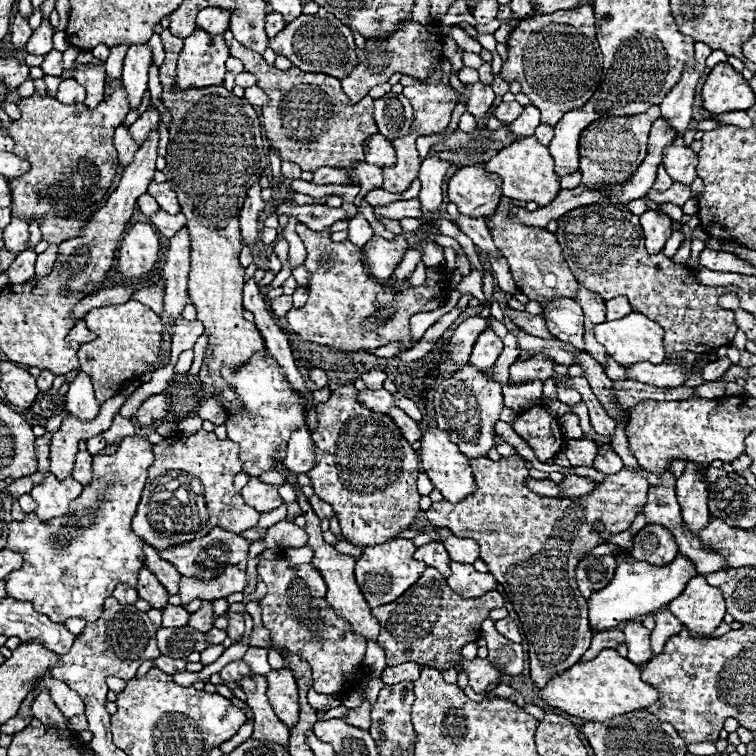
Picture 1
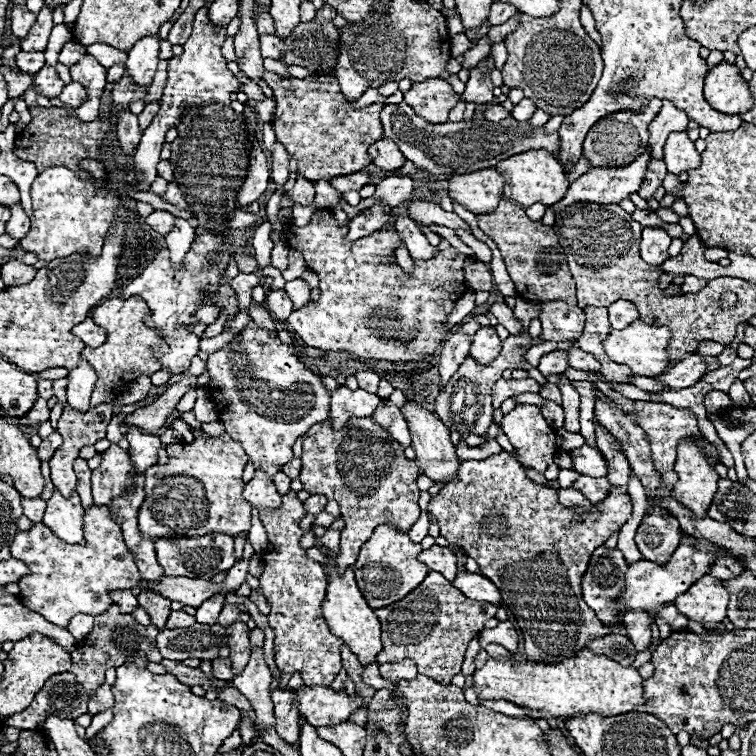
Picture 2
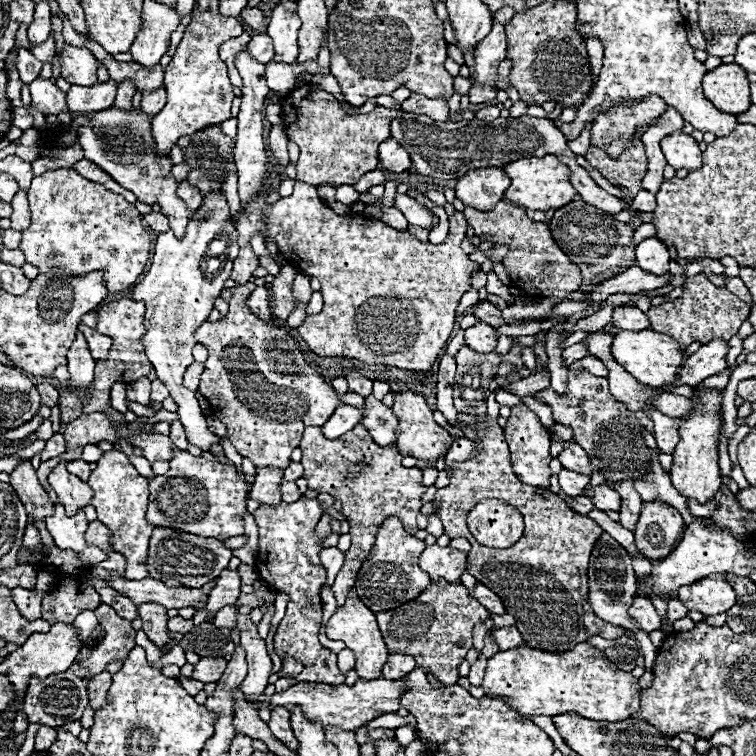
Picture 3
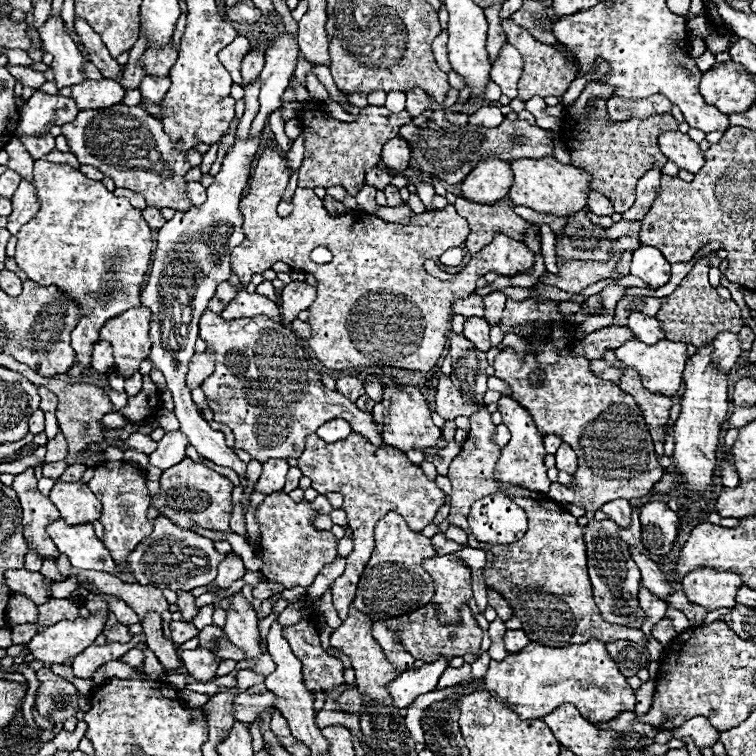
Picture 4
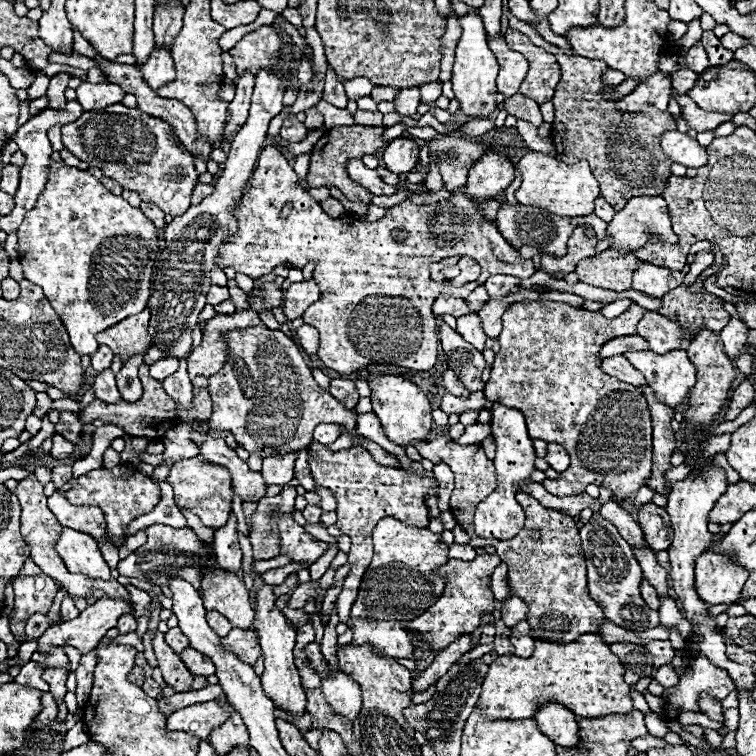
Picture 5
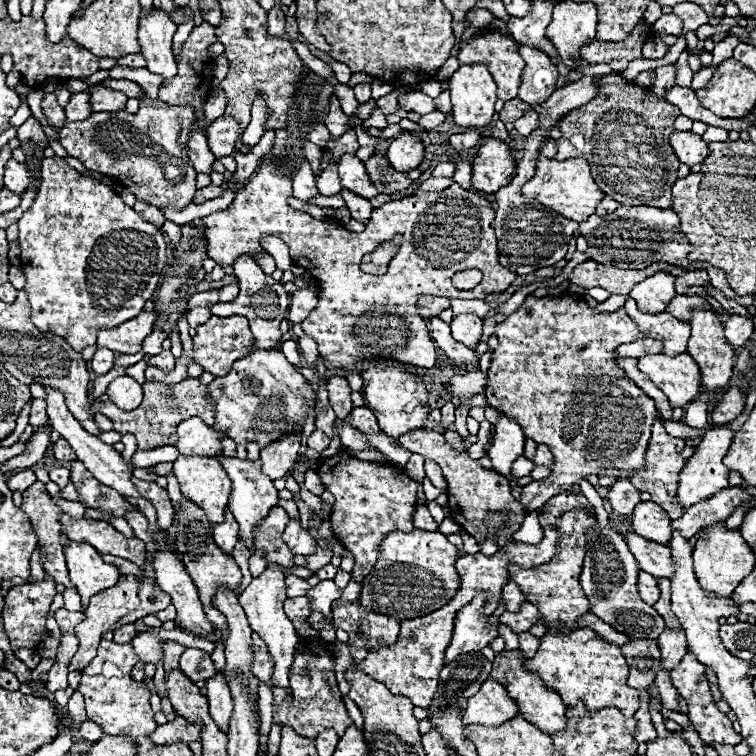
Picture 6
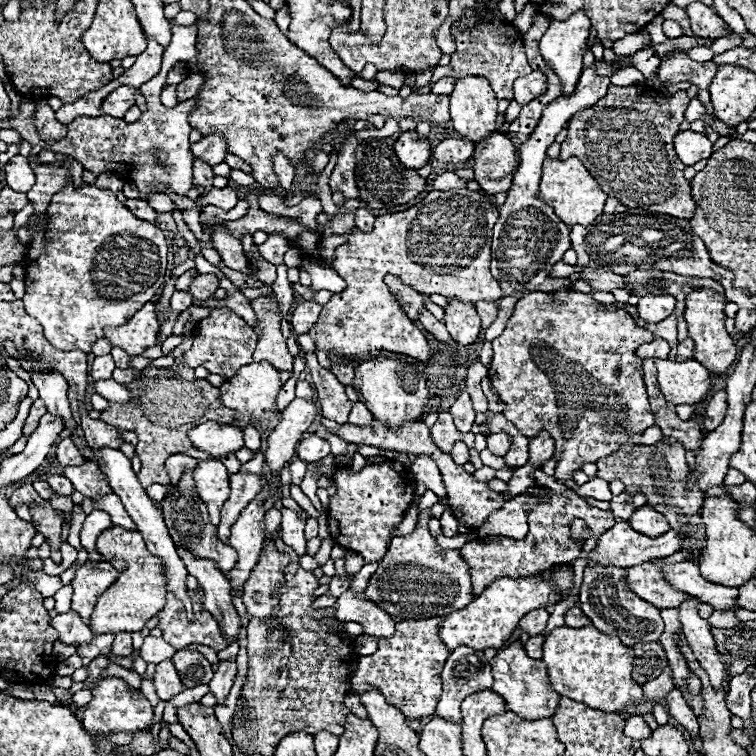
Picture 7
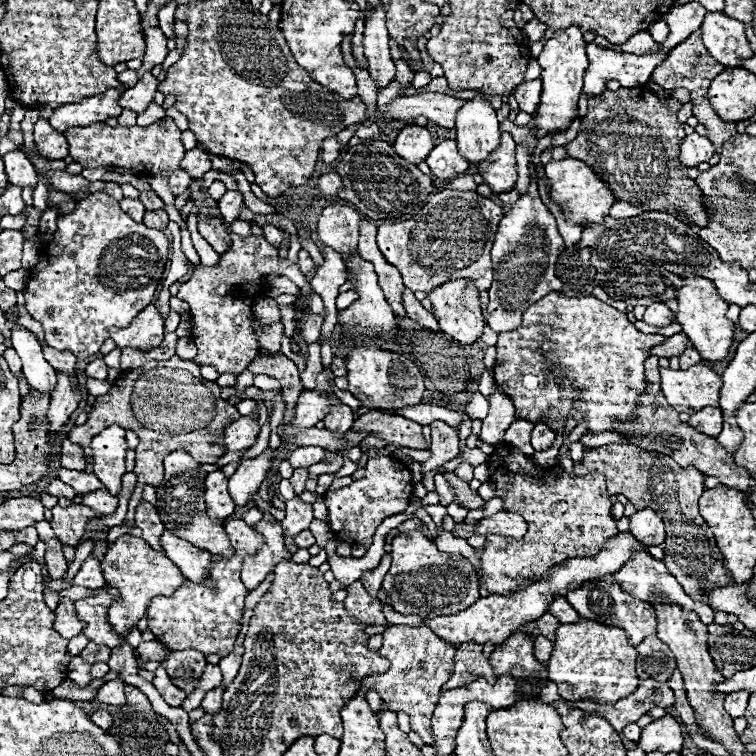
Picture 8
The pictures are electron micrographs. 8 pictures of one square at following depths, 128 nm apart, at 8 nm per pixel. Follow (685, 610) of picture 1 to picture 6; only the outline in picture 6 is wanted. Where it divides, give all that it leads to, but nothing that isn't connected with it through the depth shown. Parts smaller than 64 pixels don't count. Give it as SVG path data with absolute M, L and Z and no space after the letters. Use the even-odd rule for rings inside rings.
M714 524L704 528L704 536L698 538L692 560L694 560L694 572L704 592L714 594L716 598L730 598L734 588L752 572L754 568L754 552L752 548L742 540L738 530L728 530L726 524Z

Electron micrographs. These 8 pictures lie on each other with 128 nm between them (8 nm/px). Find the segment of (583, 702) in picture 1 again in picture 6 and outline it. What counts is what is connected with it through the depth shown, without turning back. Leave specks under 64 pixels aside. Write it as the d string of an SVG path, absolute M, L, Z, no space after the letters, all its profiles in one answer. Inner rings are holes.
M576 628L574 632L564 636L542 636L536 656L526 660L526 664L530 664L530 672L542 676L546 688L562 696L566 706L584 702L588 712L618 708L624 716L634 716L640 708L640 692L626 684L628 664L620 654L620 646L602 640L590 628ZM488 678L480 692L468 700L464 712L464 724L502 724L518 716L518 704L510 698L508 690L496 680Z

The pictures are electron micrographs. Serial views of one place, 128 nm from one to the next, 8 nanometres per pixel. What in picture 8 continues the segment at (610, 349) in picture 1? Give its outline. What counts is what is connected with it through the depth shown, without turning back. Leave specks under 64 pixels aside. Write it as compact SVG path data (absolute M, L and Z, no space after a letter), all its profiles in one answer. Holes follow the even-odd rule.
M694 364L688 370L660 368L662 392L672 408L694 414L700 408L716 406L722 378L704 364Z

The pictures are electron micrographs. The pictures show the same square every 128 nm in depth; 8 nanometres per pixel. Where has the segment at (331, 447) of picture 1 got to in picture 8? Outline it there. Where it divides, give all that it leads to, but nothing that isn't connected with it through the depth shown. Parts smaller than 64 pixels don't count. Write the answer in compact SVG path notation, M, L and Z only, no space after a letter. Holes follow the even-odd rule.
M394 456L370 458L366 462L364 478L354 480L350 486L338 488L324 496L324 502L330 512L328 524L330 524L330 530L334 532L334 538L338 538L340 542L346 542L346 544L370 548L374 530L380 526L380 522L384 518L402 514L408 508L412 490L414 490L414 480L404 462L400 462Z

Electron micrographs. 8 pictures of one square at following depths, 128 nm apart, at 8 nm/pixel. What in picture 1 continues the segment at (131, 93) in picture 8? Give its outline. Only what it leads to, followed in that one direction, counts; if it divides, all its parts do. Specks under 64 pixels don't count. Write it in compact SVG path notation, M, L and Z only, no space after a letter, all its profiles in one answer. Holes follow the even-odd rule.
M68 78L60 82L56 98L62 100L64 104L82 104L86 98L86 90L74 78Z

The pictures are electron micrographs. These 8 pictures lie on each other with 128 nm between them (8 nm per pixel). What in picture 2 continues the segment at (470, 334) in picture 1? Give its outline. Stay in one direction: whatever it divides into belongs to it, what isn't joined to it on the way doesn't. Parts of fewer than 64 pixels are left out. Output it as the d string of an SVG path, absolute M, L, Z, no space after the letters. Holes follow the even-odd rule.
M456 330L454 334L450 334L450 338L444 342L444 348L440 352L440 362L438 362L442 386L446 386L446 382L458 372L462 360L470 352L470 342L472 338L466 336L462 330Z

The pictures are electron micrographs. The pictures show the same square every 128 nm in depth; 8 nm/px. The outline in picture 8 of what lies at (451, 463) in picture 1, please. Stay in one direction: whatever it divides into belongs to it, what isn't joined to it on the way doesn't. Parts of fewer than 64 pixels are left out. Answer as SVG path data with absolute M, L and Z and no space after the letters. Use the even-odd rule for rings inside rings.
M356 346L348 356L346 366L348 366L348 380L350 380L348 390L368 408L392 412L392 410L402 410L422 402L424 376L420 374L418 366L408 358L404 358L402 354L380 350L374 346Z

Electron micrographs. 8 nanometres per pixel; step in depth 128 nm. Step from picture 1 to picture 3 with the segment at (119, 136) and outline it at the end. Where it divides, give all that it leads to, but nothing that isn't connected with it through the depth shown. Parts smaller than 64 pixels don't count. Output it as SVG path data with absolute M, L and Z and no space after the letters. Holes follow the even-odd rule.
M124 80L120 86L118 86L118 92L116 92L116 98L114 98L114 106L116 108L132 108L132 96L134 96L136 88L134 88L134 80Z

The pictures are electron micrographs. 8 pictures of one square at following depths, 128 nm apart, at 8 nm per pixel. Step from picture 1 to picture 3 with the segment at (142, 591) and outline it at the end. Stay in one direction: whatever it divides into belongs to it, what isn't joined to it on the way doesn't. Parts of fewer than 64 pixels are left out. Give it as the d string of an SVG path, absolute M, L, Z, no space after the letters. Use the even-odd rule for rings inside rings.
M146 602L146 604L140 604L138 606L138 612L140 612L140 618L144 622L142 630L148 634L148 638L156 644L156 646L166 646L170 636L168 636L168 628L166 628L166 608L162 608L160 604L154 604L154 602Z

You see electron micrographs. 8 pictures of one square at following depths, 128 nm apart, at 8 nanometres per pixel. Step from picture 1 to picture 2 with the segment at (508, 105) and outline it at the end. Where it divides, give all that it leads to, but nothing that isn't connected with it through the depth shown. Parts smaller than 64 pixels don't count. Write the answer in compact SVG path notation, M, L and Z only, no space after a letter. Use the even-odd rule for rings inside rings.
M496 104L496 106L486 108L486 110L484 110L484 116L486 116L486 120L490 120L490 122L498 122L498 120L504 120L506 116L512 116L512 112L508 112L502 104Z

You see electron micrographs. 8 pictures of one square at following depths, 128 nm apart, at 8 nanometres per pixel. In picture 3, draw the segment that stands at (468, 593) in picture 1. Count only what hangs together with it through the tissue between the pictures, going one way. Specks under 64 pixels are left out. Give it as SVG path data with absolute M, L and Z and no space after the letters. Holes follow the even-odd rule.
M478 582L478 584L470 590L470 594L472 594L482 606L486 606L488 612L492 612L492 614L504 614L504 604L502 604L502 600L500 600L490 588L486 588L484 584Z

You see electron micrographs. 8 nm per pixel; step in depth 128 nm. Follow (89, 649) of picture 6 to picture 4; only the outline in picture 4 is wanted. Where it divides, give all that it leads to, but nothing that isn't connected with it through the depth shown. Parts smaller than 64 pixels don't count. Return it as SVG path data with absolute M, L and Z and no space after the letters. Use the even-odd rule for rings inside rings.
M108 612L90 614L90 618L62 620L54 626L48 626L44 632L38 632L30 642L28 650L34 660L50 666L64 664L68 658L76 658L84 652L98 634L102 634L102 626L106 622Z

